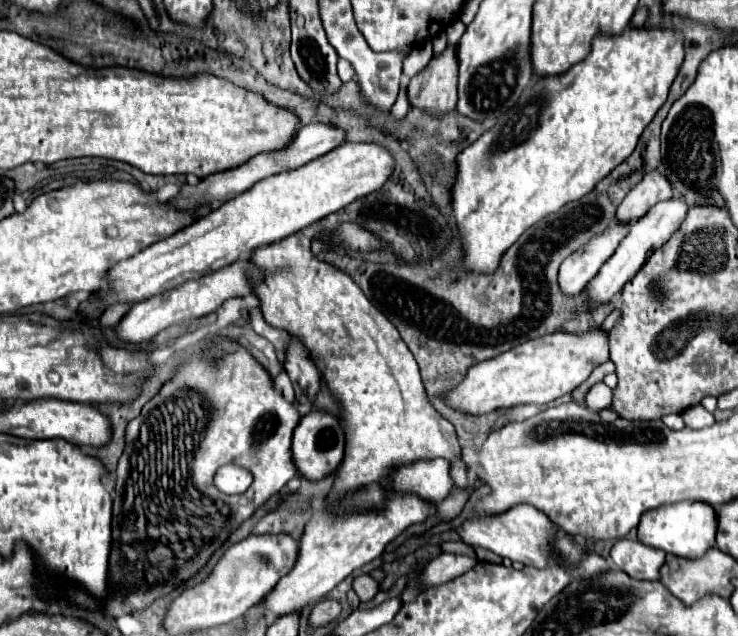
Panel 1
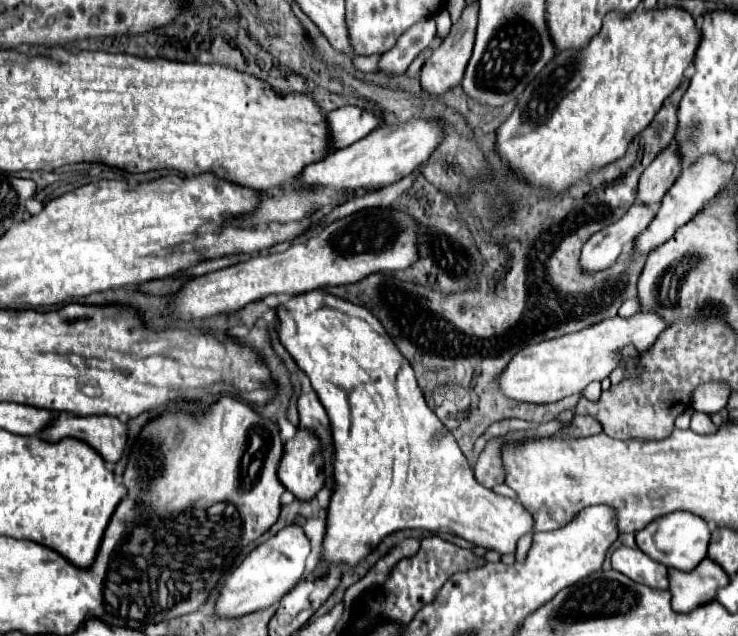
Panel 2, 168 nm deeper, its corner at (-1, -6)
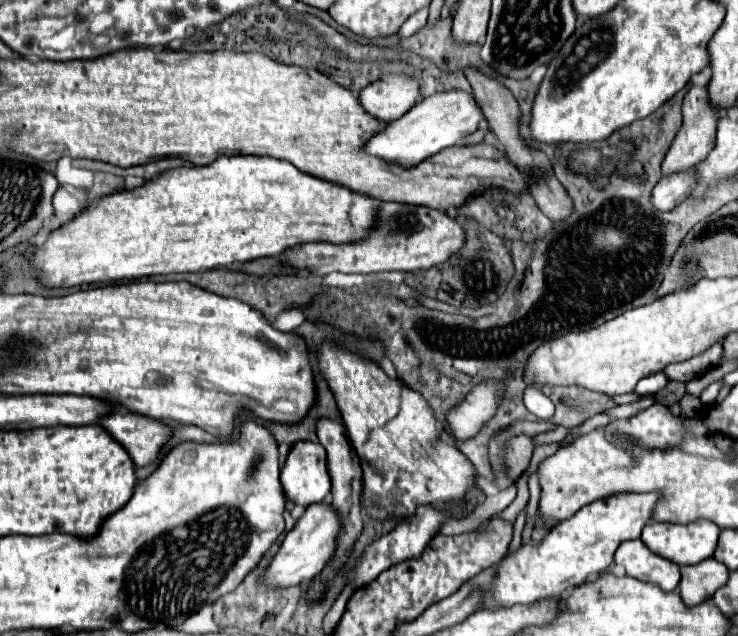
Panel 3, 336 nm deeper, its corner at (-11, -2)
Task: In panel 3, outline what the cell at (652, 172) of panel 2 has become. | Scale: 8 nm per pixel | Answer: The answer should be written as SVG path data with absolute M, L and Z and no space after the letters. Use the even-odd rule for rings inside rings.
M693 86L683 100L683 126L663 160L663 174L687 170L689 166L695 166L697 162L705 160L709 156L711 148L715 148L715 132L717 132L719 118L721 118L719 108L715 108L715 104L711 104L707 86Z

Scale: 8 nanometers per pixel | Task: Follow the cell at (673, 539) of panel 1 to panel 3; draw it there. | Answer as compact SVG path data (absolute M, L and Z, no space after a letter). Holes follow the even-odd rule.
M697 520L697 522L685 524L685 526L683 524L681 526L679 524L667 524L667 522L649 522L643 528L641 540L645 542L645 546L651 552L655 552L655 554L659 554L659 556L683 566L683 564L699 564L701 560L711 558L713 552L715 552L715 544L717 544L719 532L721 530L715 528L715 524L711 524L709 520L705 520L705 522Z

